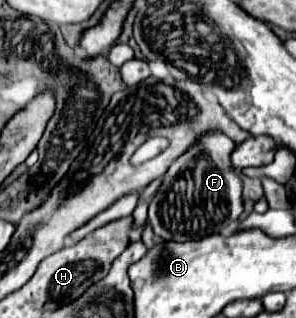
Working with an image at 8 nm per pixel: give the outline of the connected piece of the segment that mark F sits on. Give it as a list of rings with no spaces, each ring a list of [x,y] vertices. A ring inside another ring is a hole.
[[[212,132],[200,138],[196,146],[168,168],[164,184],[148,208],[148,222],[154,234],[174,242],[200,240],[210,234],[230,234],[232,226],[238,224],[238,216],[244,212],[240,172],[230,162],[234,148],[236,144],[228,136]]]

